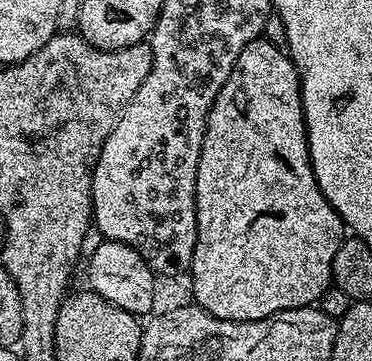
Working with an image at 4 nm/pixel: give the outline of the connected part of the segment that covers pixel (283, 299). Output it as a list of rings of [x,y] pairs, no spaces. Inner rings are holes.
[[[263,36],[256,38],[251,44],[247,44],[247,48],[243,48],[243,52],[239,52],[239,60],[235,60],[235,68],[231,68],[231,76],[227,76],[227,84],[223,84],[223,88],[219,92],[219,96],[215,100],[215,104],[209,113],[207,120],[207,128],[203,136],[203,148],[199,156],[199,172],[197,173],[197,183],[195,184],[195,192],[197,193],[197,239],[195,240],[195,248],[193,249],[193,264],[191,267],[191,275],[193,274],[193,298],[192,301],[196,305],[202,306],[207,312],[211,312],[211,316],[215,316],[219,320],[231,320],[232,322],[258,322],[261,318],[268,318],[270,314],[277,314],[281,310],[294,310],[295,308],[303,308],[304,306],[313,306],[320,303],[321,294],[324,290],[328,290],[333,281],[333,261],[335,260],[335,252],[339,252],[342,242],[347,237],[347,227],[341,221],[341,217],[335,212],[335,208],[331,208],[331,204],[323,196],[323,192],[319,188],[319,184],[315,180],[315,172],[313,165],[309,159],[309,141],[307,140],[307,132],[305,131],[305,113],[301,107],[301,75],[298,74],[293,61],[290,60],[288,53],[282,47],[271,44]]]

